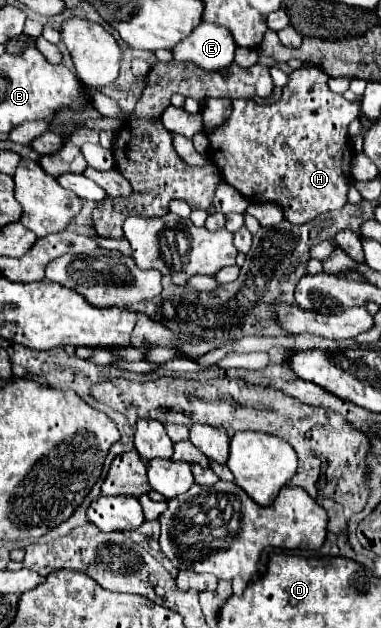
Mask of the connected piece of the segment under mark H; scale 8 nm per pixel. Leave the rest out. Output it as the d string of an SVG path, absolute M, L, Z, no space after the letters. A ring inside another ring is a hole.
M302 67L292 71L288 85L282 89L280 101L274 105L260 105L252 99L232 101L232 115L216 129L208 131L208 155L220 177L232 187L240 189L248 201L270 201L282 207L284 219L294 225L304 225L314 217L342 209L348 203L348 189L352 185L350 161L352 149L348 143L348 123L356 119L360 105L348 103L342 95L332 93L328 75L318 67Z

